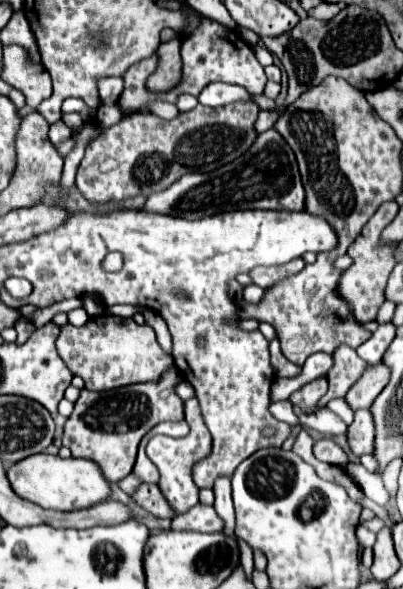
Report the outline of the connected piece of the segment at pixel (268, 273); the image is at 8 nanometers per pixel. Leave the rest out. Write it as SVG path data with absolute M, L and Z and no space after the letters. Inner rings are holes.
M294 258L294 260L290 260L288 264L282 264L282 266L256 266L254 270L248 272L248 276L252 278L254 284L258 284L260 288L266 290L266 288L274 286L276 282L280 282L282 278L300 272L304 266L306 266L306 262L302 258Z

